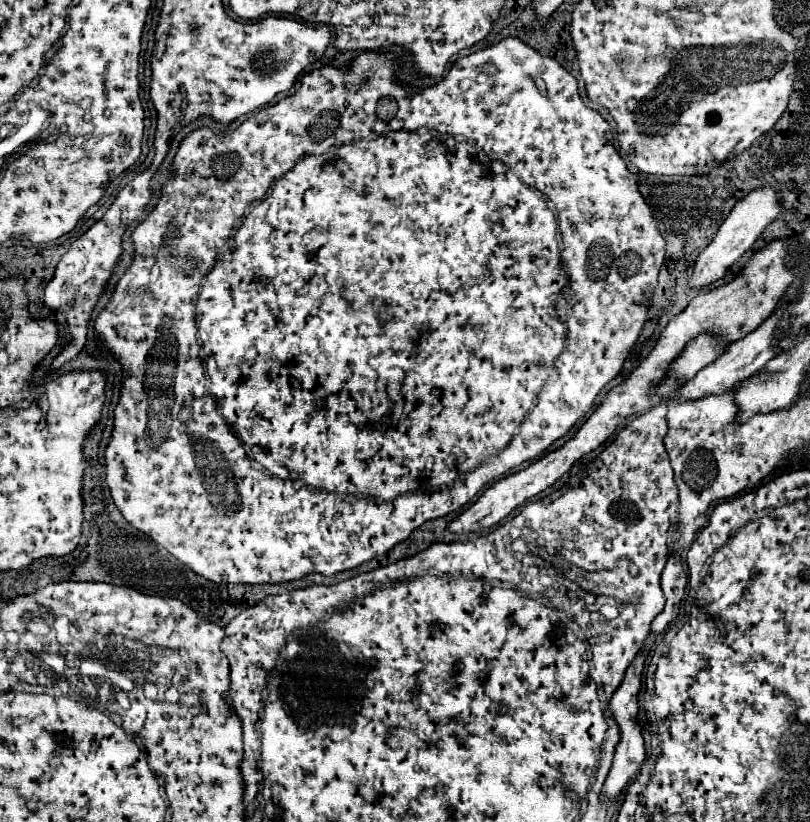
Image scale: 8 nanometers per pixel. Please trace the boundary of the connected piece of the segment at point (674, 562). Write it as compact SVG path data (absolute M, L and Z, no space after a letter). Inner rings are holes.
M671 559L661 575L661 587L665 595L665 607L663 611L653 619L651 623L651 635L661 635L665 627L677 617L679 605L686 593L688 583L687 573L681 559Z

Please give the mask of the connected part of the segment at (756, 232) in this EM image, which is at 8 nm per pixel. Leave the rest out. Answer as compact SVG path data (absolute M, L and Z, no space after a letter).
M761 187L757 191L751 191L745 199L741 199L733 211L729 213L729 217L723 221L723 225L719 227L717 235L713 237L713 241L701 251L701 255L697 257L695 265L693 265L693 275L689 281L691 289L699 289L699 287L707 287L711 283L715 283L717 279L721 279L727 269L743 255L751 249L751 245L759 239L759 235L763 233L763 229L777 219L777 215L781 213L781 207L777 203L777 189L773 187Z

